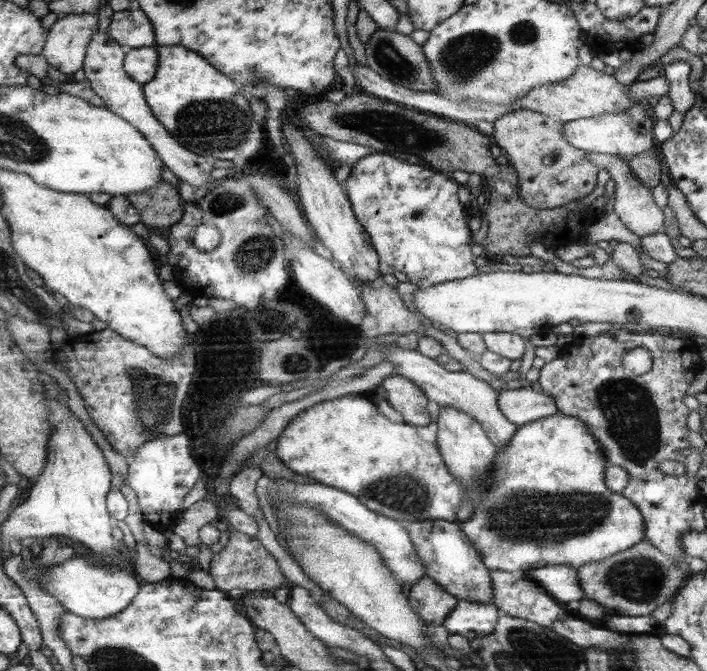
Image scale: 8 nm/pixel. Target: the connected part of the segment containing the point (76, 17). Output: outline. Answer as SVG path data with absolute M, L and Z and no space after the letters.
M98 13L67 14L52 24L41 55L50 67L64 74L75 73L82 68L86 49L98 28Z

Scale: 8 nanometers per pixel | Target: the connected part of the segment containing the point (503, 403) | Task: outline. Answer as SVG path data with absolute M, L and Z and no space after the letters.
M532 387L502 390L497 402L506 418L519 427L557 413L554 397Z

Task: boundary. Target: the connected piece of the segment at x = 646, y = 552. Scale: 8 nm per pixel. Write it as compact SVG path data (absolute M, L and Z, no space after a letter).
M647 540L612 557L579 566L576 570L584 598L602 604L610 613L624 616L651 615L656 607L673 600L674 594L691 574L687 570L680 570L670 556L660 552Z

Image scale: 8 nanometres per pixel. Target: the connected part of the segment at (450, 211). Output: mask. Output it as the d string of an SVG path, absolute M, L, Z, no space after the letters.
M374 153L370 156L364 156L360 158L358 162L351 165L350 175L343 182L346 190L346 194L349 195L349 200L352 203L353 210L356 212L357 218L361 221L362 226L365 227L366 232L369 234L369 238L372 240L373 247L378 250L378 255L381 256L382 263L386 266L392 267L396 271L403 272L409 277L409 282L415 284L421 288L428 286L434 286L438 284L444 284L451 281L463 280L469 277L473 277L478 273L474 260L476 256L470 252L470 244L472 244L472 238L470 238L470 230L468 230L468 224L466 224L466 212L464 212L464 206L458 202L458 190L460 186L456 184L455 180L450 180L448 176L444 176L444 173L439 174L425 168L418 164L409 164L406 161L398 160L392 155L386 153Z

